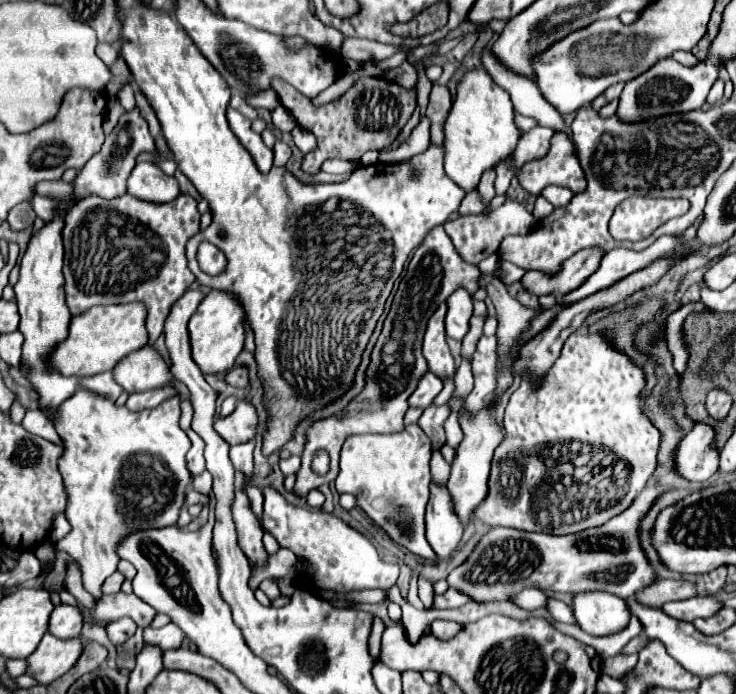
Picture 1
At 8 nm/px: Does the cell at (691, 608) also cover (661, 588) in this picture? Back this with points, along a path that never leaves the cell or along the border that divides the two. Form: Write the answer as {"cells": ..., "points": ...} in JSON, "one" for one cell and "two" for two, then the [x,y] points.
{"cells":"two","points":[[662,608],[664,606],[664,603],[691,599],[692,597],[697,596],[697,594]]}

